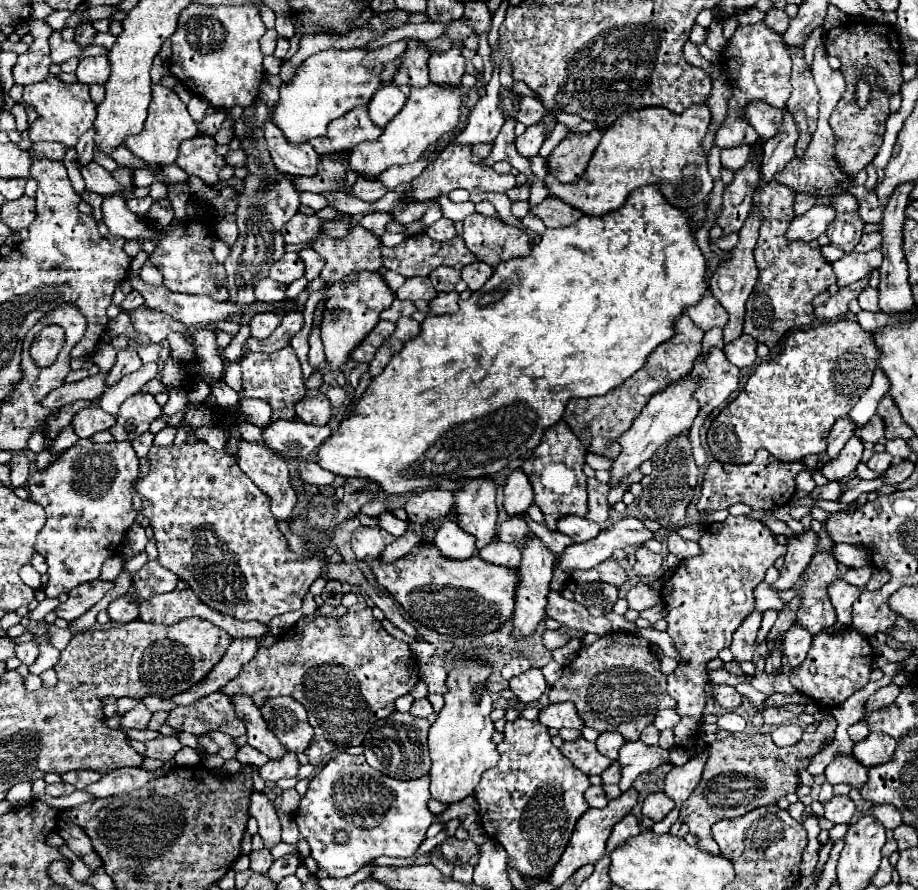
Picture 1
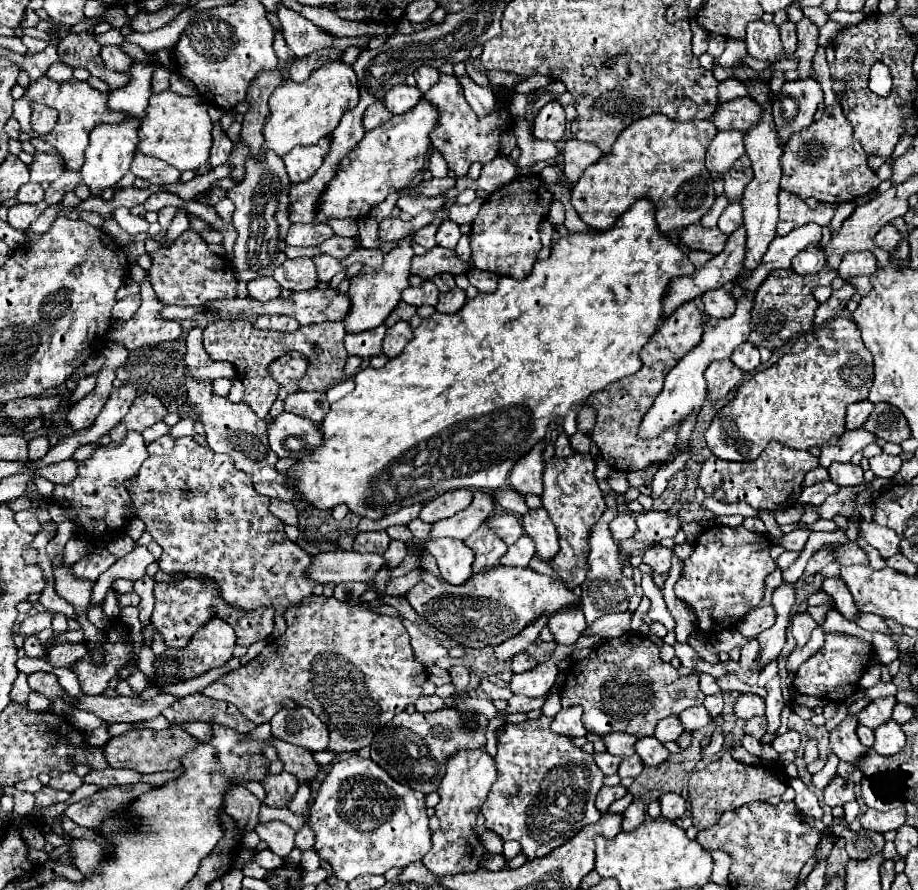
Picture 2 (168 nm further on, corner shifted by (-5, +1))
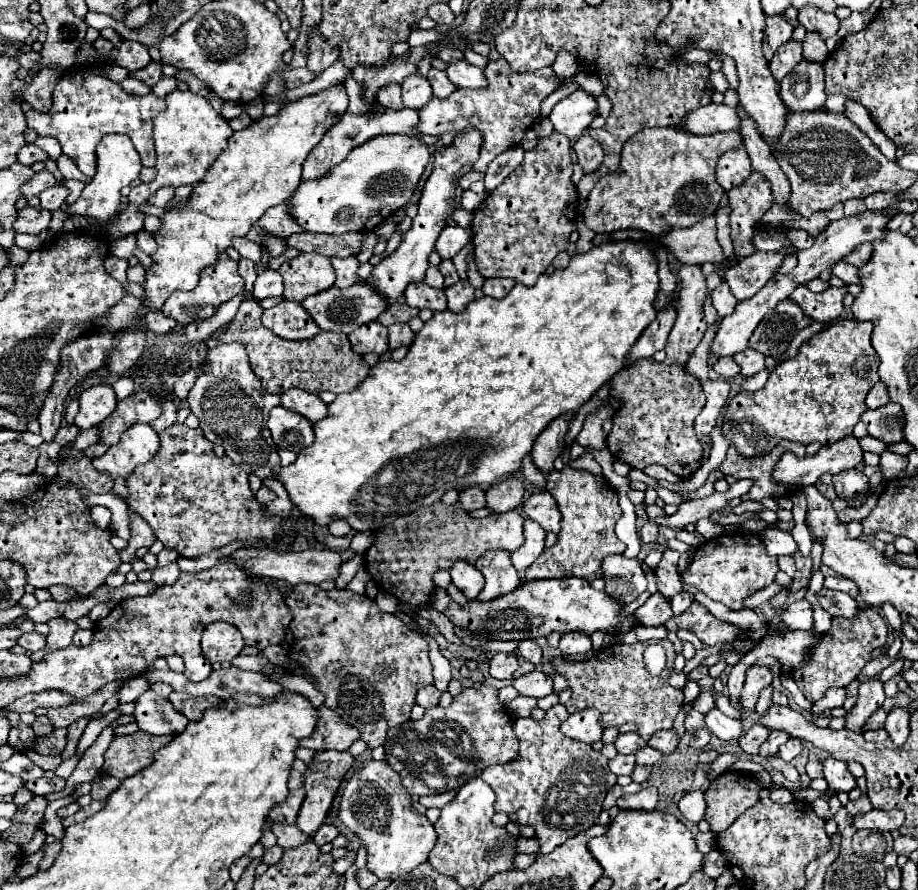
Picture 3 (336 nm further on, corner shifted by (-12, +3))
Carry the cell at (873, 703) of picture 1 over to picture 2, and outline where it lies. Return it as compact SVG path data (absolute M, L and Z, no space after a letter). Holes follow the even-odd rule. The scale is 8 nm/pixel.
M883 697L883 699L875 699L871 701L861 713L859 713L859 723L869 727L869 729L877 729L881 723L891 719L893 707L895 707L895 697Z

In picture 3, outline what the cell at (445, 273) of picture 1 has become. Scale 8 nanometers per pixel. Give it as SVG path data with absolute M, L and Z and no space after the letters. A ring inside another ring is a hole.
M450 259L440 263L440 271L444 275L444 287L452 287L452 285L456 285L456 281L460 281L458 273L456 273L456 267L454 267L454 263Z

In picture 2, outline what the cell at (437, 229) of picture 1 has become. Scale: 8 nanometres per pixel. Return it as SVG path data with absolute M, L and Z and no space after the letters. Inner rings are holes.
M443 221L439 231L437 231L437 245L447 247L447 249L455 249L459 237L461 237L459 225L453 223L453 221Z

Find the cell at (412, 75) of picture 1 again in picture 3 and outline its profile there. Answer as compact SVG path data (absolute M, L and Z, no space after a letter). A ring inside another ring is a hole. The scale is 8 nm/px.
M432 67L430 73L428 73L428 81L430 81L436 97L448 97L448 95L456 89L456 87L448 81L448 75L446 75L444 71L438 71L438 69L434 69L434 67Z

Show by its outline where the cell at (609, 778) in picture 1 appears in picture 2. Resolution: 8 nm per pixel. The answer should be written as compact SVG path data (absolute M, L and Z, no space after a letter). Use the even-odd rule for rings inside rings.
M631 755L629 759L625 759L619 767L619 777L637 777L643 771L643 763L639 755Z

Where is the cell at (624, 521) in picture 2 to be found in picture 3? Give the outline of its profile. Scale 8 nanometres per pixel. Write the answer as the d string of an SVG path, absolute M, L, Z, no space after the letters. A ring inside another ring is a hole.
M646 523L646 525L640 529L640 539L642 539L642 543L654 543L656 537L658 537L658 525L656 525L656 523Z

